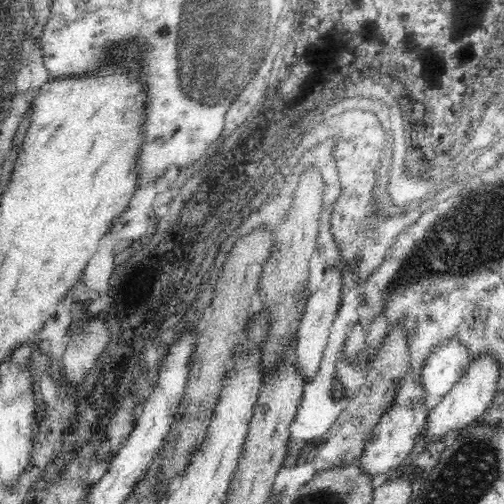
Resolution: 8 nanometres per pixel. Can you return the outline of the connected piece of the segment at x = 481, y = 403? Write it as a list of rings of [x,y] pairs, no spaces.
[[[482,351],[470,360],[467,369],[458,382],[442,397],[441,401],[428,414],[428,428],[423,435],[426,438],[424,451],[428,450],[436,440],[443,438],[446,432],[461,432],[475,425],[491,404],[500,376],[500,363],[496,353]]]

